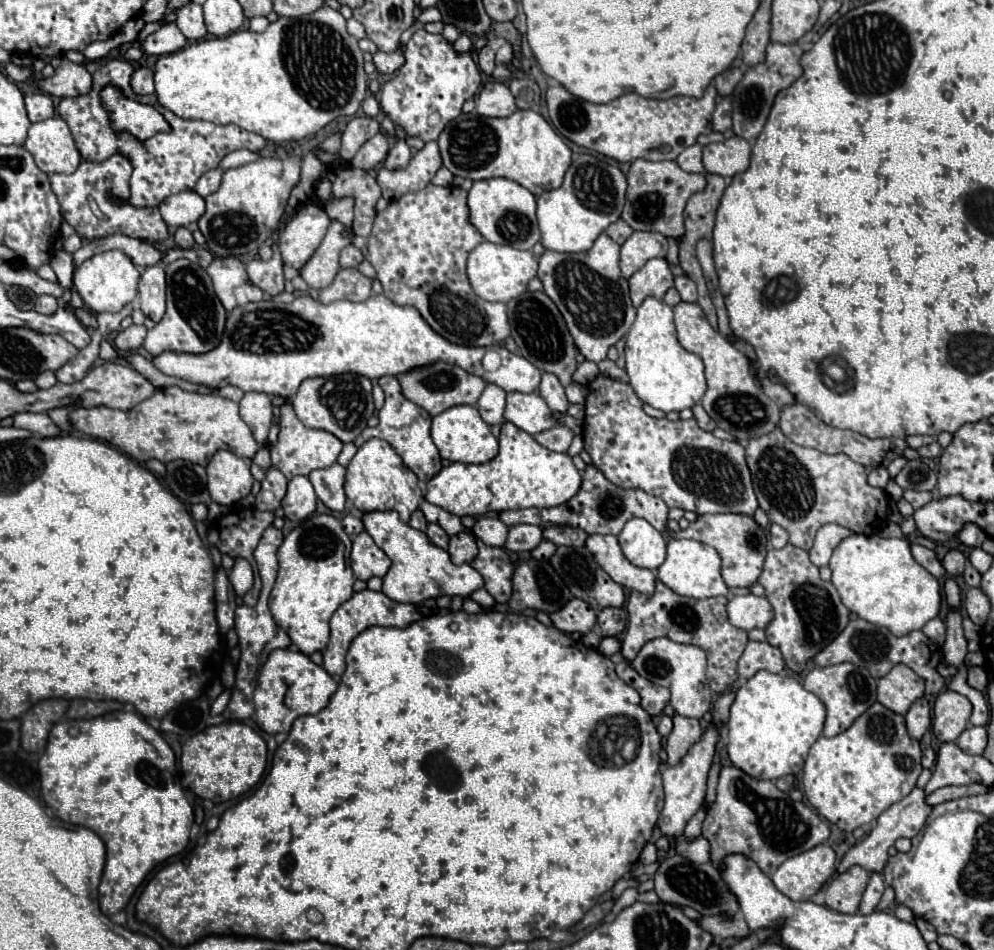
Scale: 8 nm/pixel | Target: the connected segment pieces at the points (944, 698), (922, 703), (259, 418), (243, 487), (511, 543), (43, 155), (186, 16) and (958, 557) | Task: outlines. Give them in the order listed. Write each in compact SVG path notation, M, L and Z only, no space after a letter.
M943 690L933 706L933 734L939 742L953 742L967 728L971 702L953 690Z
M919 698L909 708L909 712L905 714L905 718L907 718L907 732L909 732L909 736L915 738L915 740L921 740L923 734L931 726L931 708L929 708L927 700L925 698Z
M247 392L239 402L239 412L241 412L241 418L247 422L247 426L251 428L257 444L265 446L267 434L271 428L271 416L273 416L271 398L267 394Z
M219 450L207 464L209 494L217 504L233 504L251 492L249 466L229 450Z
M517 524L509 528L509 536L505 540L505 548L511 552L531 552L543 540L541 526L533 524Z
M59 116L31 124L25 148L31 152L35 164L45 174L55 174L55 172L71 174L77 170L81 162L69 126Z
M189 2L183 8L177 10L177 20L175 24L179 26L179 30L185 34L185 38L189 40L201 40L207 36L205 30L205 22L203 22L203 10L199 4Z
M959 550L947 552L947 556L943 558L943 568L947 570L949 576L963 574L963 568L965 568L965 556L963 556L963 552L959 552Z

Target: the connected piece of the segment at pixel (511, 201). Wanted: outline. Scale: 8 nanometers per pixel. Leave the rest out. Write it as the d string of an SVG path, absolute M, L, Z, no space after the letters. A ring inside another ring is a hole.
M507 178L477 180L469 190L467 206L469 222L479 230L485 240L493 244L509 244L519 250L531 250L533 244L541 238L535 218L535 196L517 182L511 182Z

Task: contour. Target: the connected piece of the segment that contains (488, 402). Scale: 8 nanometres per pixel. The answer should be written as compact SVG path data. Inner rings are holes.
M487 384L487 388L483 390L481 398L477 400L475 408L479 410L481 418L487 424L503 424L503 412L505 412L505 390L495 386L495 384Z

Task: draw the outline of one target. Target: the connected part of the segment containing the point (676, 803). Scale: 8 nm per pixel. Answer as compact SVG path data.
M711 724L709 730L703 734L703 738L691 746L691 750L687 752L687 756L681 758L681 762L677 766L665 768L663 770L663 788L665 788L665 806L661 810L659 816L659 828L663 832L663 836L679 836L689 818L701 808L701 804L705 802L705 782L707 782L707 772L711 768L713 756L715 756L715 742L719 740L723 726L715 726Z

